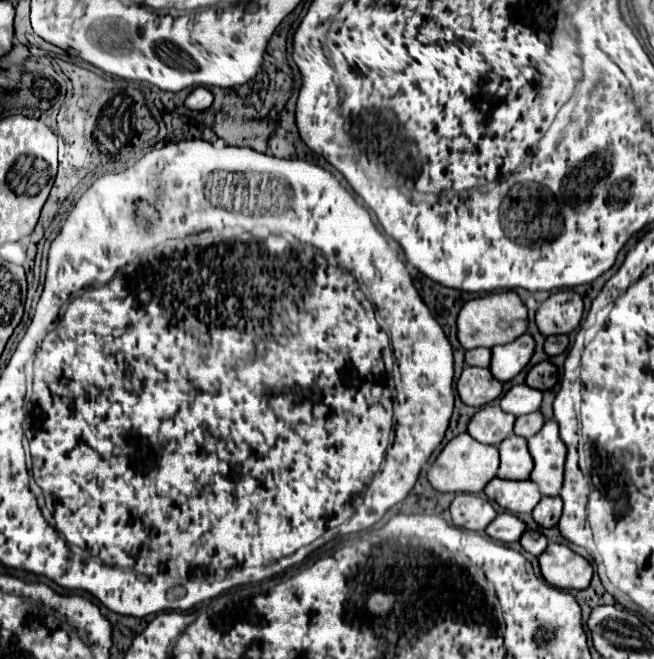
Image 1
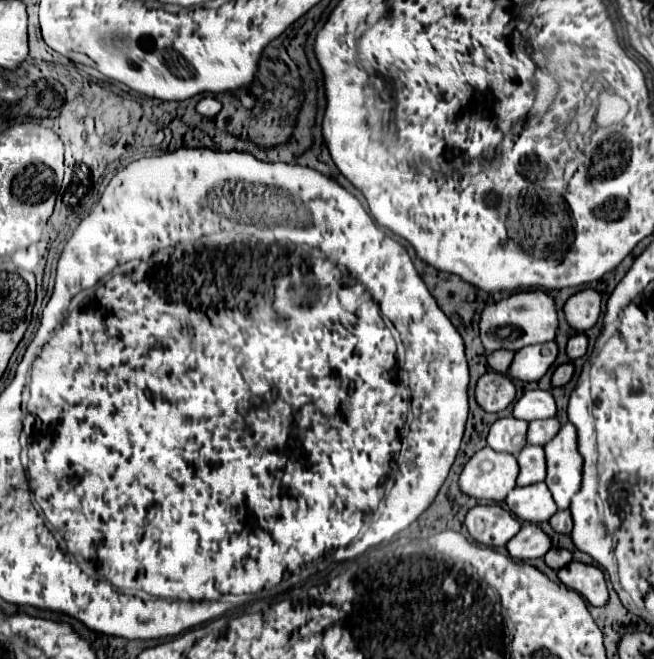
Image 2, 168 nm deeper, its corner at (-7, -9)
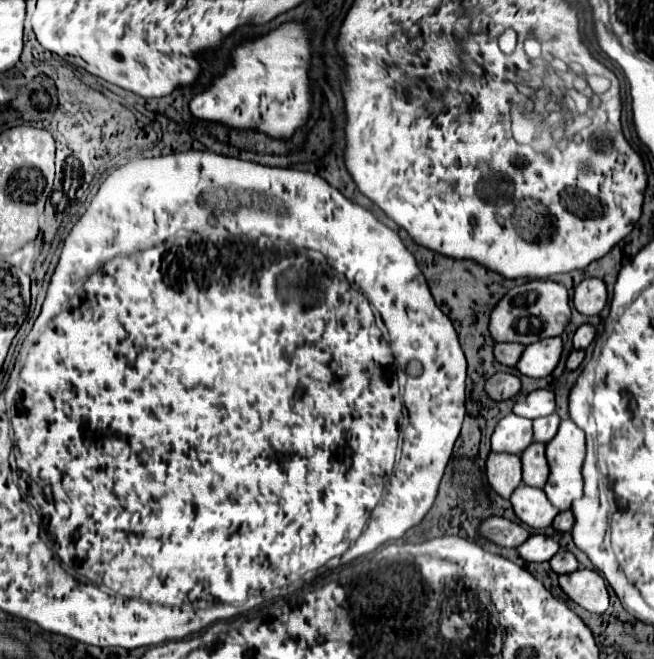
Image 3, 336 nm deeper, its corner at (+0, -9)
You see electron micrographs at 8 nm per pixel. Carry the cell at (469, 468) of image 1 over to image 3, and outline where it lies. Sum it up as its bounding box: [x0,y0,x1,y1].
[486,453,522,499]

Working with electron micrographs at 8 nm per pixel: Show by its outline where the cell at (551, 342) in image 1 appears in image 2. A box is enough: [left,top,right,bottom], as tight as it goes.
[567,333,589,359]

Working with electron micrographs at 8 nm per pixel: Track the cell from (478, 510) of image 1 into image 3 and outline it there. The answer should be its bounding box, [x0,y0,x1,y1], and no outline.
[478,515,530,547]

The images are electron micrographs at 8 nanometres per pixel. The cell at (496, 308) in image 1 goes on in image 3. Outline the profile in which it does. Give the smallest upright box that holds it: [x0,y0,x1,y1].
[488,279,572,345]

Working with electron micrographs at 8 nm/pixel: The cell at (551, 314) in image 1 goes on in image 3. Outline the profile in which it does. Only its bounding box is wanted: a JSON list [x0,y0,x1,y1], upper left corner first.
[574,279,606,317]

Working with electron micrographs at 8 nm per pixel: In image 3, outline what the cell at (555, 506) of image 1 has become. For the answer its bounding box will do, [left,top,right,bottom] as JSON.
[552,511,574,531]

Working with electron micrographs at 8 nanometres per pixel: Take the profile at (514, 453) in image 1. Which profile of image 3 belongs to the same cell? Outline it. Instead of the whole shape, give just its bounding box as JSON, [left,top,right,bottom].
[522,443,548,487]

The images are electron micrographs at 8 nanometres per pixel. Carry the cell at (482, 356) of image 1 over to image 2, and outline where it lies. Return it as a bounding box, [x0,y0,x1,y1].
[487,349,515,373]

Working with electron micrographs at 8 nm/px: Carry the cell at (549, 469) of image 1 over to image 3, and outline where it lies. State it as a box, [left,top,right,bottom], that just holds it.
[544,421,584,511]

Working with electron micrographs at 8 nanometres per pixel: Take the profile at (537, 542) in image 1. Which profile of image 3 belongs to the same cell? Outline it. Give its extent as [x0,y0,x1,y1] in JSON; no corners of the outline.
[550,551,578,575]

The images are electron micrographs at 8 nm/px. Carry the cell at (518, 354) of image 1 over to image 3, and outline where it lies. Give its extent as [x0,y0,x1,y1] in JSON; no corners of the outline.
[516,339,562,377]

